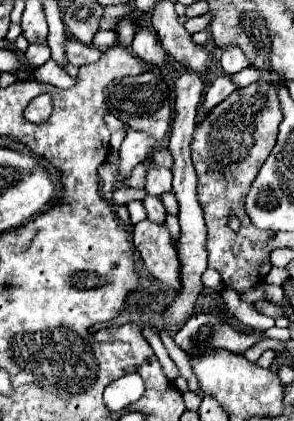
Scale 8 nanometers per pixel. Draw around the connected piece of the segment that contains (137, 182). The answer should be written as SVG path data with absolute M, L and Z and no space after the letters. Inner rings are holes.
M148 158L148 160L144 160L142 164L138 164L138 166L134 168L134 172L132 172L132 176L130 176L130 180L128 180L126 184L128 184L128 186L132 186L132 188L144 188L146 174L148 174L150 166L152 166L152 160L150 160L150 158Z

